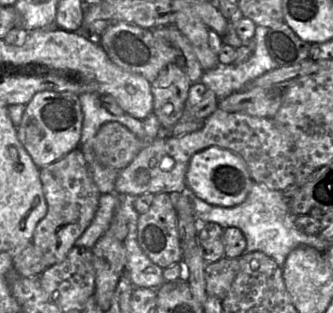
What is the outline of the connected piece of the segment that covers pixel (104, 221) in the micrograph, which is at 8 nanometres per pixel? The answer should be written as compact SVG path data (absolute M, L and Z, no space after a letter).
M102 193L100 195L94 218L83 234L75 241L75 246L93 248L96 241L111 225L117 208L117 197L116 193Z

